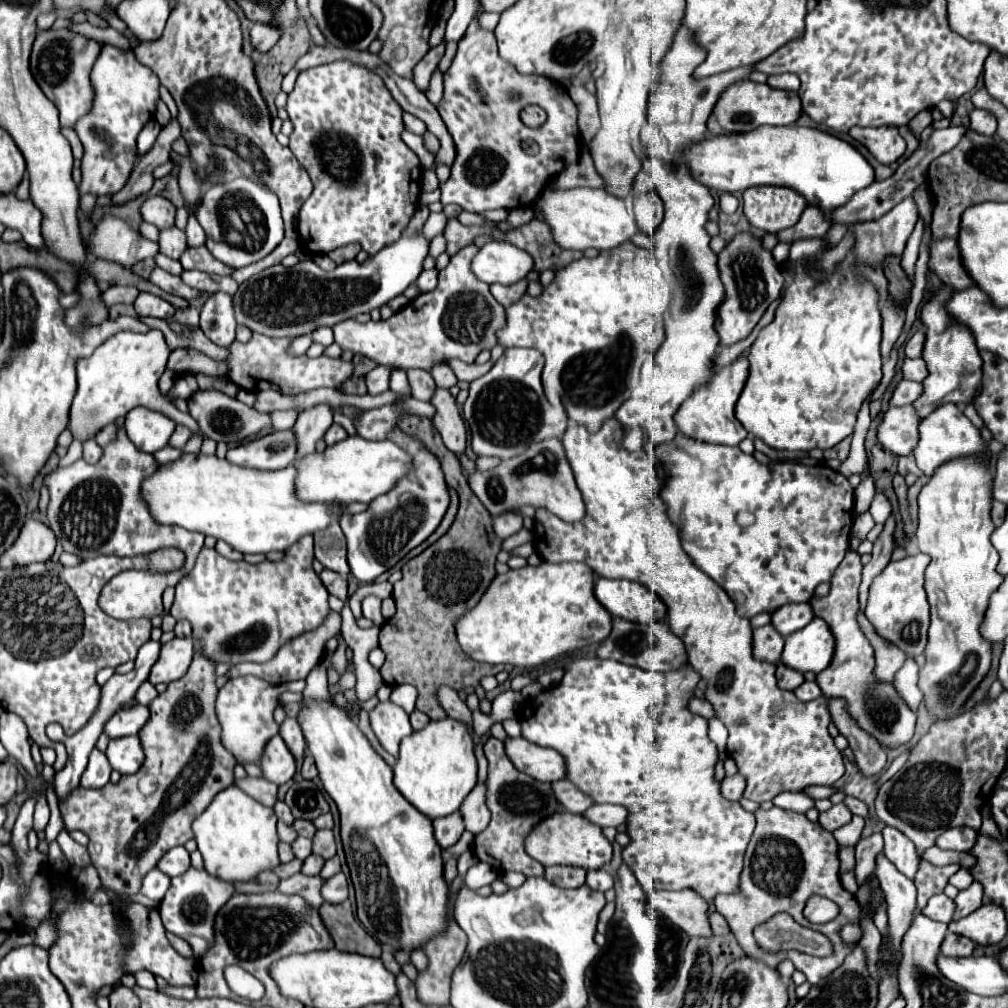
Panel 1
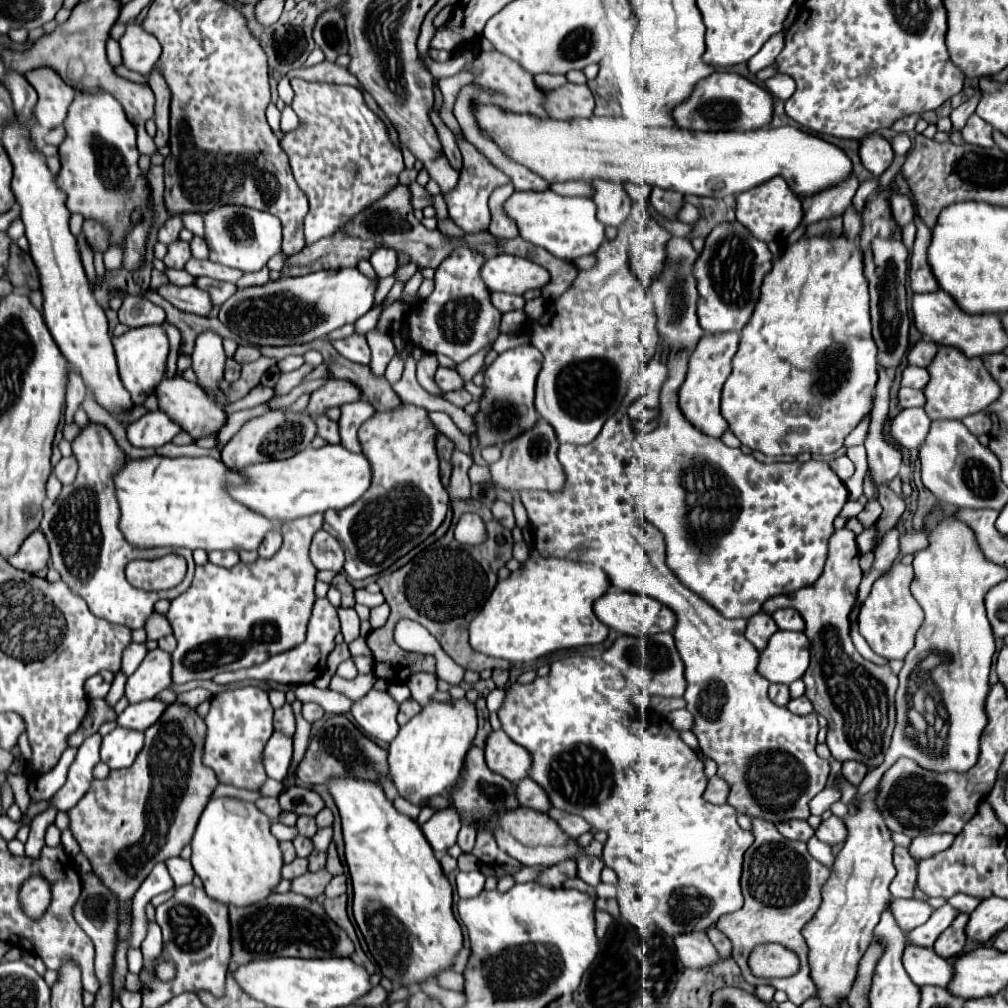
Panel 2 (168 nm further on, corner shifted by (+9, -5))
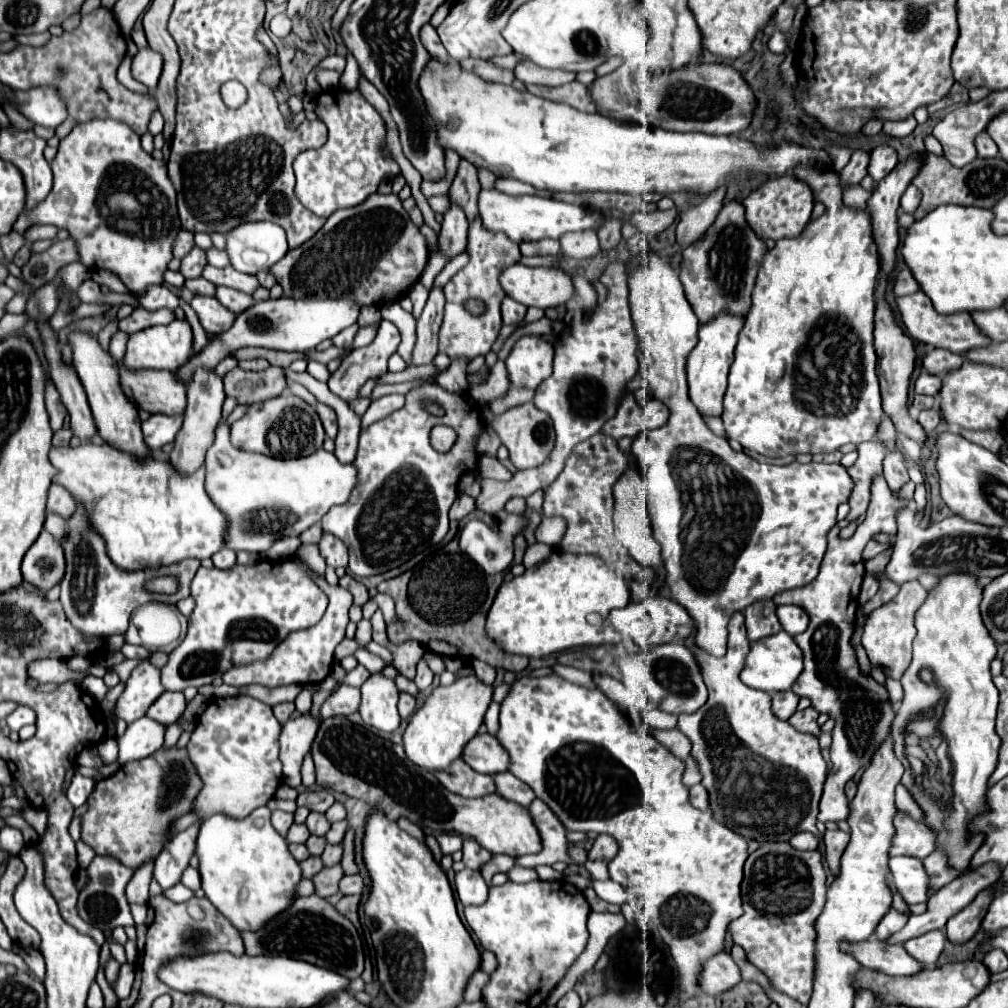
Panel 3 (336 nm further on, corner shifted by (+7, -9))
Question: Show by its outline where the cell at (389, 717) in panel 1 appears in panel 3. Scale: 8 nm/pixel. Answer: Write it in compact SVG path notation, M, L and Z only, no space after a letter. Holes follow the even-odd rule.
M371 674L369 680L361 686L359 714L363 718L363 724L381 732L395 732L401 724L401 718L397 714L397 698L399 692L391 678Z

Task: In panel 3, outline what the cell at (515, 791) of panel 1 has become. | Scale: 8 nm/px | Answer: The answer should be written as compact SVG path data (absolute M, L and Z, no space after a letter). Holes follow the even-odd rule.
M463 758L453 762L449 770L443 770L441 774L435 776L449 792L459 794L463 798L481 798L495 792L493 776L475 772Z

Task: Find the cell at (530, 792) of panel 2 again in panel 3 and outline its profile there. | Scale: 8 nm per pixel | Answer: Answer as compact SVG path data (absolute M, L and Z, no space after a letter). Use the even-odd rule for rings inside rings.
M511 772L495 774L493 780L497 782L497 792L511 802L517 802L521 806L529 806L535 800L535 792L527 784L523 784L519 778L515 778Z

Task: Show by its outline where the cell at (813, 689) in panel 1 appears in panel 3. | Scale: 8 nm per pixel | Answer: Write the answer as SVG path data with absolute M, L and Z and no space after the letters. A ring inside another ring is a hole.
M809 706L809 708L805 708L805 710L793 712L793 716L789 718L789 722L791 722L793 728L799 730L799 732L807 732L807 734L819 736L821 730L819 730L819 724L817 724L817 716L819 716L819 712Z

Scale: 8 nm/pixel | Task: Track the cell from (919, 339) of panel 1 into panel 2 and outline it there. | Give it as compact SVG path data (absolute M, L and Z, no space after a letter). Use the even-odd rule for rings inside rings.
M917 342L909 352L907 352L907 360L913 366L929 366L933 356L937 354L937 344L935 342Z

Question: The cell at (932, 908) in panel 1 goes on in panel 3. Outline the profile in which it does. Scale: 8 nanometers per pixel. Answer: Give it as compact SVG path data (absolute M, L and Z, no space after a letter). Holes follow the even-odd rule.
M891 908L891 910L885 914L885 918L879 922L879 926L877 926L877 930L875 930L875 936L877 936L879 940L885 940L885 938L889 938L891 934L899 932L899 930L907 924L907 920L909 920L909 914Z

